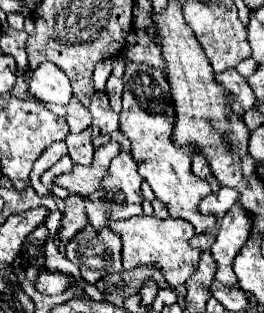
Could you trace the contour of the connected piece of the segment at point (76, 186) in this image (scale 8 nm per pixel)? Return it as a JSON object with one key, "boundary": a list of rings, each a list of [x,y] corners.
{"boundary":[[[108,142],[106,146],[100,146],[95,149],[94,162],[88,166],[76,164],[68,174],[60,174],[56,176],[54,184],[70,190],[72,194],[82,194],[82,196],[90,196],[92,192],[96,192],[104,180],[104,176],[108,174],[108,169],[112,158],[116,154],[120,154],[120,142]]]}

